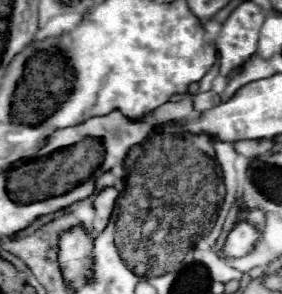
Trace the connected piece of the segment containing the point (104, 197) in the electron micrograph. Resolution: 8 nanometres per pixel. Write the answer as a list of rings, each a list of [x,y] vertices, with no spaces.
[[[104,188],[96,194],[96,200],[94,200],[94,208],[96,208],[96,220],[94,220],[94,228],[98,232],[102,232],[108,224],[108,218],[112,214],[112,208],[114,208],[114,202],[116,202],[116,196],[118,196],[118,190],[116,188]]]

